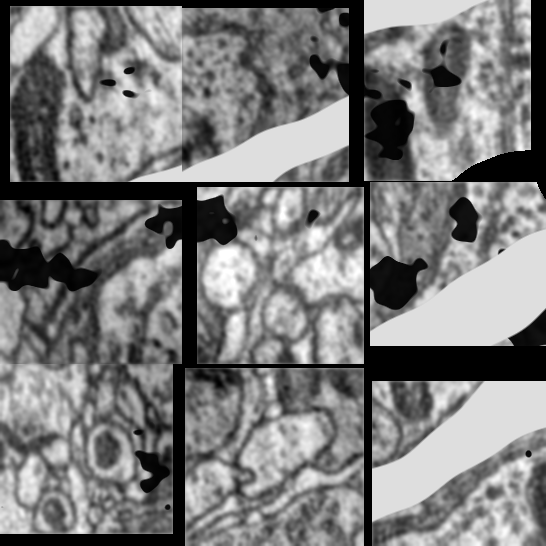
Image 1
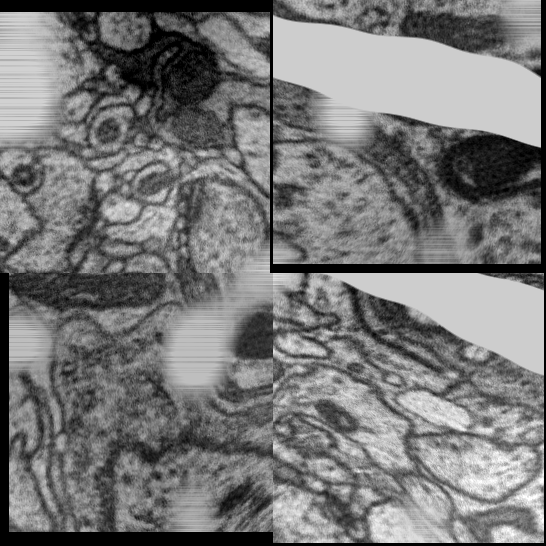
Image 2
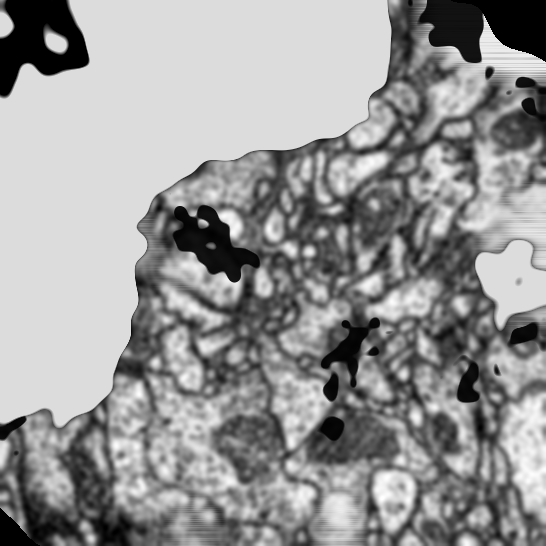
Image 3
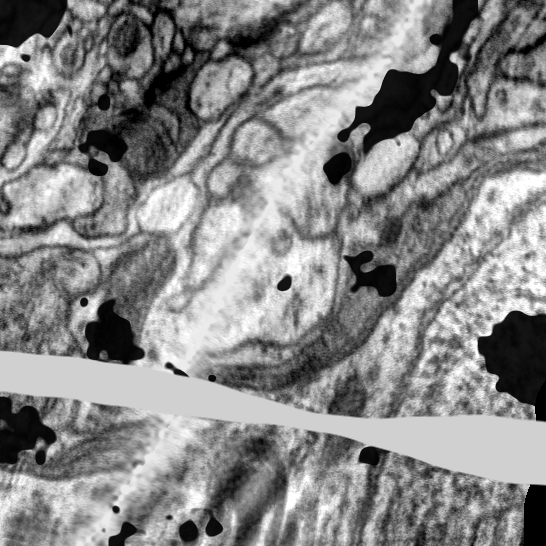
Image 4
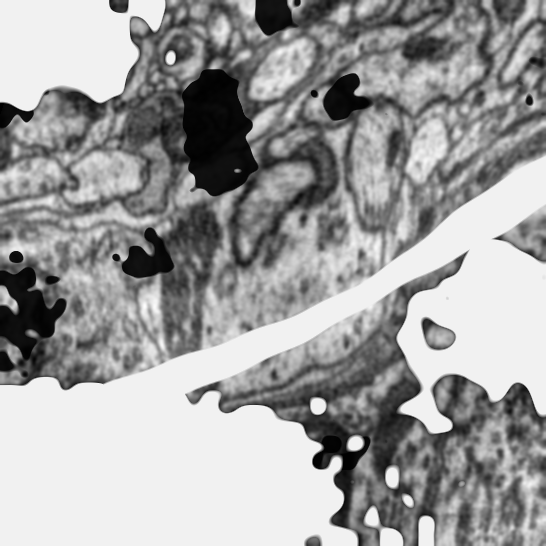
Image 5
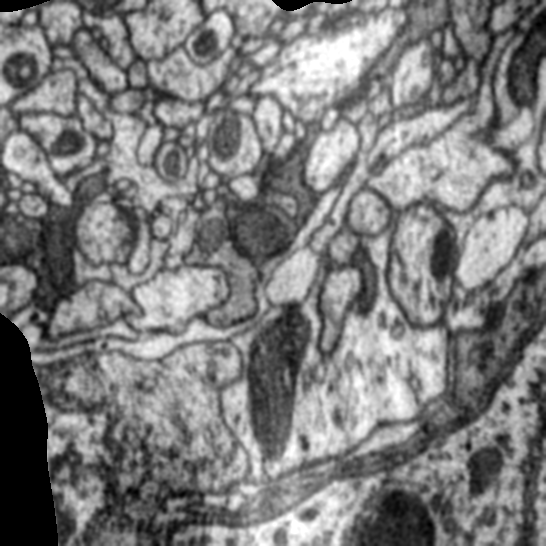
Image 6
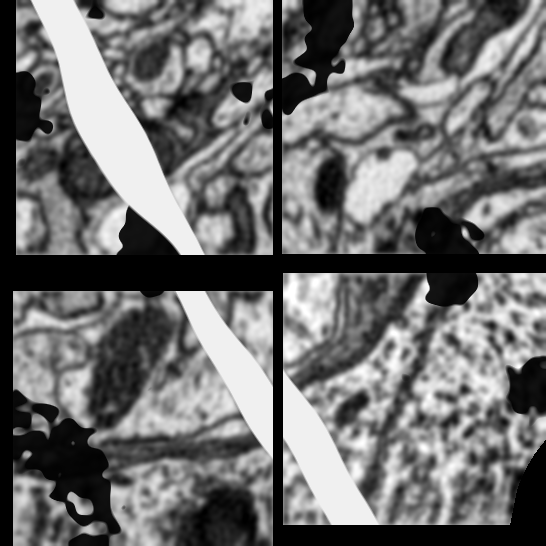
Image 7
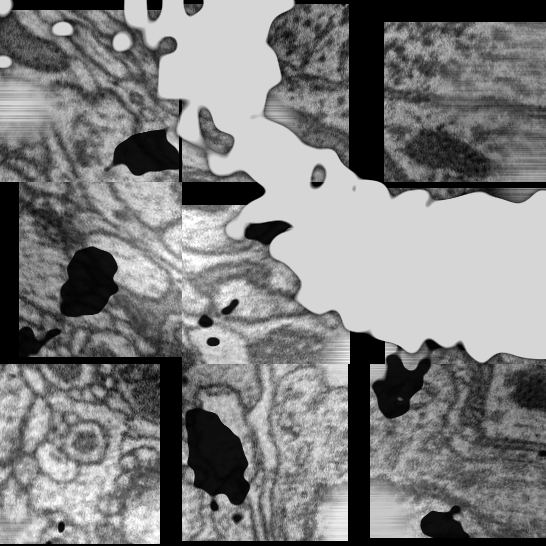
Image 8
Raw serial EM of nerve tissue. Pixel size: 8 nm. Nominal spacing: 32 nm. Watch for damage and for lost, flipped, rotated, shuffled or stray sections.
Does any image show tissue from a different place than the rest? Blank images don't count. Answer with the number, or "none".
3

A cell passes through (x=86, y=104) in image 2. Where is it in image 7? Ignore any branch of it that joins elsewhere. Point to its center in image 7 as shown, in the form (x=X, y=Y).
(x=199, y=53)

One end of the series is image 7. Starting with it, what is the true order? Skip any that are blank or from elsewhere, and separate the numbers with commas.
7, 6, 4, 8, 5, 1, 2

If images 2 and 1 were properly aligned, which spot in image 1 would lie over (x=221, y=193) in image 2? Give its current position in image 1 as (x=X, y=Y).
(x=229, y=399)

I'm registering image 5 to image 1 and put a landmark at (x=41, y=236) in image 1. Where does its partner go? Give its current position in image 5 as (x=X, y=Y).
(x=492, y=90)

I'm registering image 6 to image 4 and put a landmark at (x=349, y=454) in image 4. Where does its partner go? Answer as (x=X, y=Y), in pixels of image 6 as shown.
(x=499, y=484)

